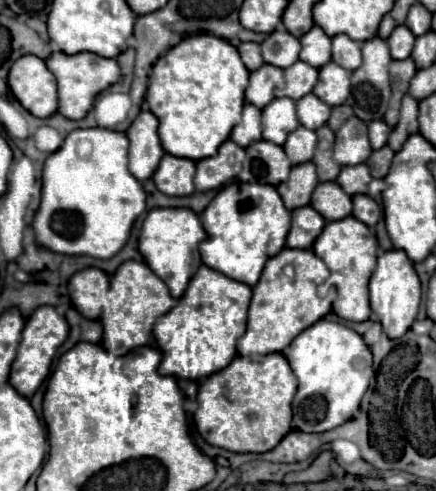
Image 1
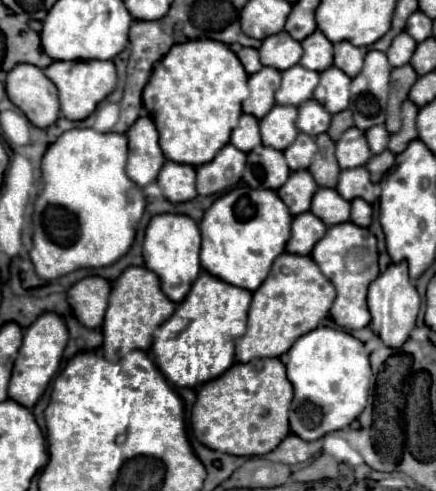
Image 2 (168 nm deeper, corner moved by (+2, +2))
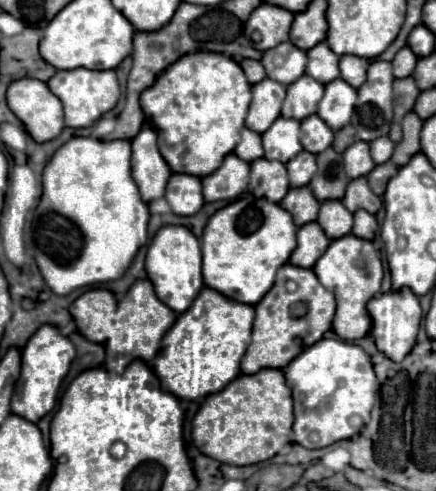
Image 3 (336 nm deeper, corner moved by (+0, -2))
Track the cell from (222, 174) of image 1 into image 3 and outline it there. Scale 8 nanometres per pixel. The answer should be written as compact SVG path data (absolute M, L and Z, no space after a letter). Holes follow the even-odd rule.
M234 153L226 155L220 169L212 175L202 177L204 199L206 201L234 201L246 189L250 177L250 165L238 159Z

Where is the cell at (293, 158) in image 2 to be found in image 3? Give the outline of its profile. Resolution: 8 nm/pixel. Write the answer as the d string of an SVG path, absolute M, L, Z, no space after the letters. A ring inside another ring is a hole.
M308 151L298 153L292 161L286 163L288 167L288 179L290 179L290 187L306 187L310 183L310 179L316 173L316 157Z

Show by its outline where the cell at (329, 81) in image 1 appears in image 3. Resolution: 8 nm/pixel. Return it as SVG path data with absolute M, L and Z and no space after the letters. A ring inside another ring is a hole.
M336 79L326 85L324 97L320 99L318 105L318 115L322 115L322 119L326 119L330 127L334 127L334 131L340 131L350 123L354 103L356 103L356 89L350 87L346 81Z

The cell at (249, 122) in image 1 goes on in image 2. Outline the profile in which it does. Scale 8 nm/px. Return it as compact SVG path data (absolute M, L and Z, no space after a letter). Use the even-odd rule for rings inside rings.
M242 115L238 127L232 131L230 143L234 147L238 147L240 151L248 153L252 151L252 147L260 145L260 131L258 131L258 119L254 115Z

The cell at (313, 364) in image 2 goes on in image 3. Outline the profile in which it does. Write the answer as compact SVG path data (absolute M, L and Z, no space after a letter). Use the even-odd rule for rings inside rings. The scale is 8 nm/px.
M320 339L318 343L306 347L288 367L282 369L286 383L294 397L294 441L306 449L322 449L332 443L354 437L370 421L370 411L378 395L378 381L372 369L372 361L362 347L342 339Z

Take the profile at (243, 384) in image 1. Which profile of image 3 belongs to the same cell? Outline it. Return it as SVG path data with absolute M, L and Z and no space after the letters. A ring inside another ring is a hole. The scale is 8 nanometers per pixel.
M280 369L236 377L220 393L208 395L192 419L192 441L208 457L228 465L254 465L272 459L292 433L292 393Z

